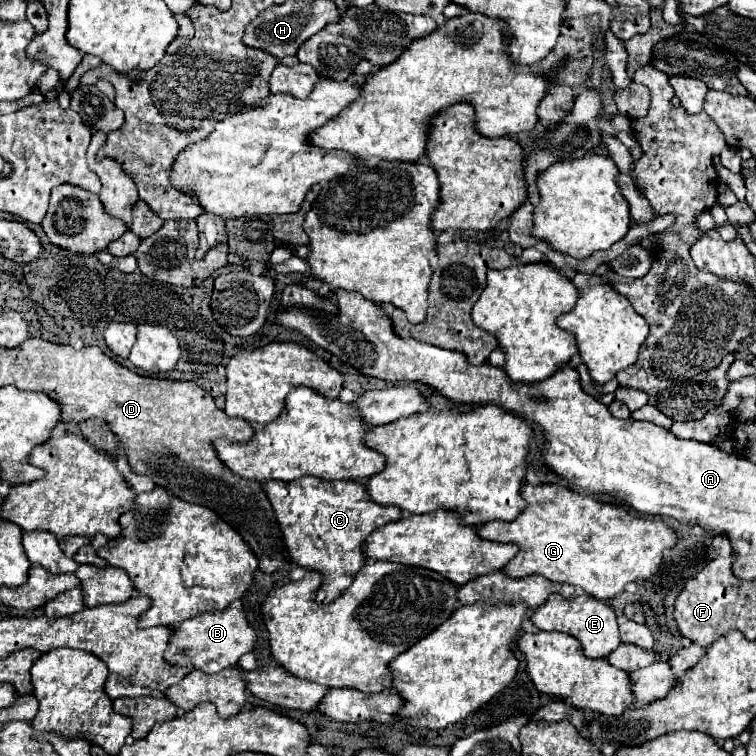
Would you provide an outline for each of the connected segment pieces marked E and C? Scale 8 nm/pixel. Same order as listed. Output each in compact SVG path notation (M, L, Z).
M552 594L532 614L532 622L540 630L558 630L558 632L572 634L574 638L580 640L580 644L584 648L584 654L590 656L590 658L606 658L622 642L614 610L610 606L602 604L600 600L592 598L590 594L580 594L580 596L572 598L572 600L566 600L560 594Z
M304 476L300 480L282 482L270 480L264 490L272 502L276 518L280 520L282 534L290 560L298 566L308 566L324 574L324 582L318 590L318 604L328 604L344 592L360 568L366 564L364 540L388 522L400 520L402 510L398 506L376 504L366 486L356 480L320 480L316 476Z

